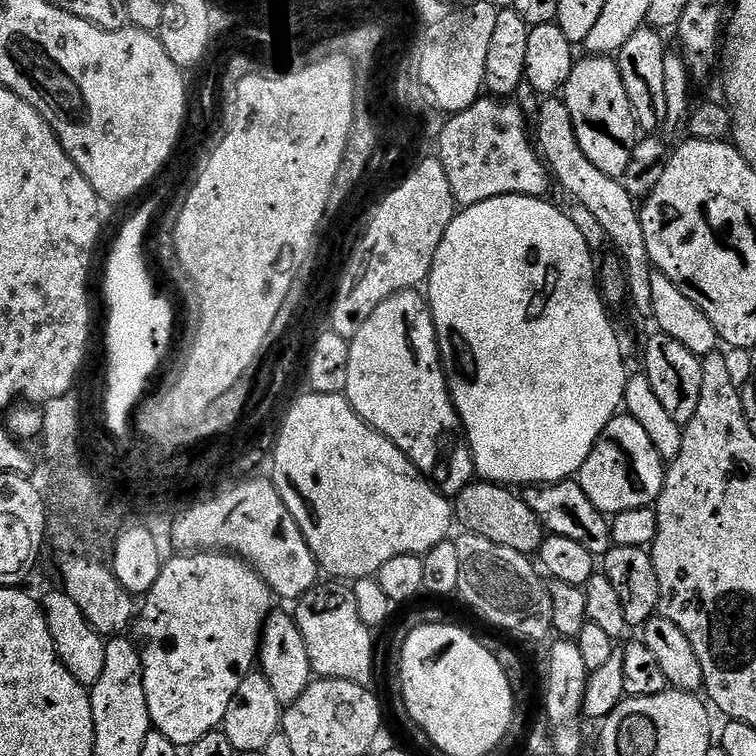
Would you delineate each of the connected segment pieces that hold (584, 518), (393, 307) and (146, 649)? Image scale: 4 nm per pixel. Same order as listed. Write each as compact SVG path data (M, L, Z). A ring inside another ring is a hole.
M575 479L560 480L557 484L528 486L523 489L522 495L526 506L530 506L534 514L538 514L551 535L571 538L572 541L586 546L586 550L590 550L598 558L603 558L609 548L613 547L609 517L599 512L590 498L586 498L582 486Z
M416 290L399 292L390 298L386 298L386 302L382 302L382 306L378 306L378 310L374 310L374 314L370 314L370 318L366 318L362 330L358 330L358 334L354 334L348 349L350 350L350 366L346 374L346 386L342 395L344 399L350 402L353 410L371 428L381 432L390 442L394 442L394 446L398 446L398 450L402 450L402 454L406 454L406 458L410 458L412 465L445 496L449 498L455 497L456 493L464 489L467 484L473 483L474 477L477 475L476 463L472 457L472 447L468 445L468 435L464 433L464 424L460 420L460 415L454 406L452 395L448 389L448 376L444 373L444 361L440 358L440 340L436 337L436 323L432 317L432 308L428 305L427 299Z
M219 550L176 555L180 556L163 561L158 582L143 597L144 605L139 605L134 631L140 635L138 647L152 727L166 734L177 748L188 750L202 734L215 732L223 725L238 686L257 667L264 621L273 611L274 597L252 565L238 556Z

